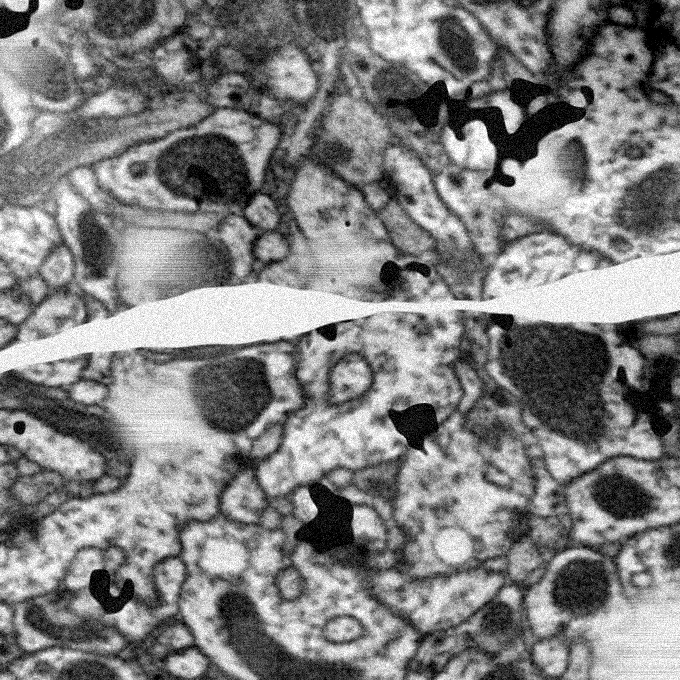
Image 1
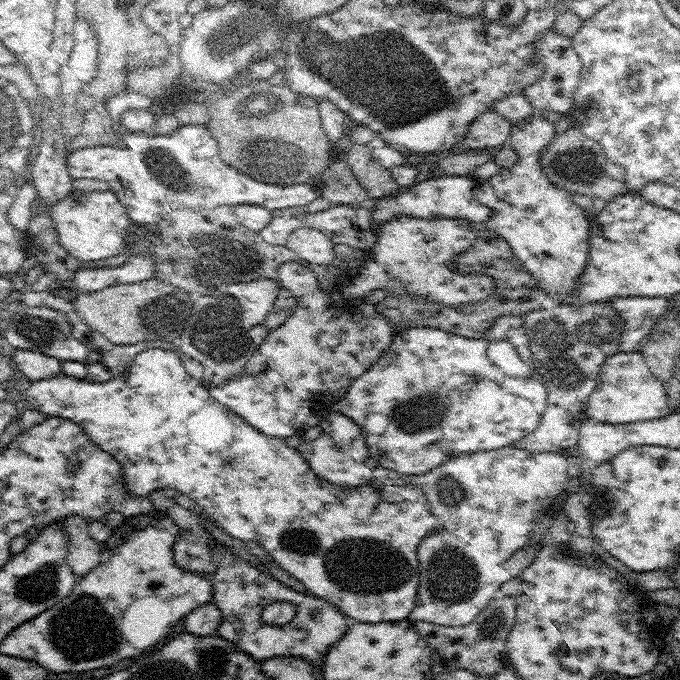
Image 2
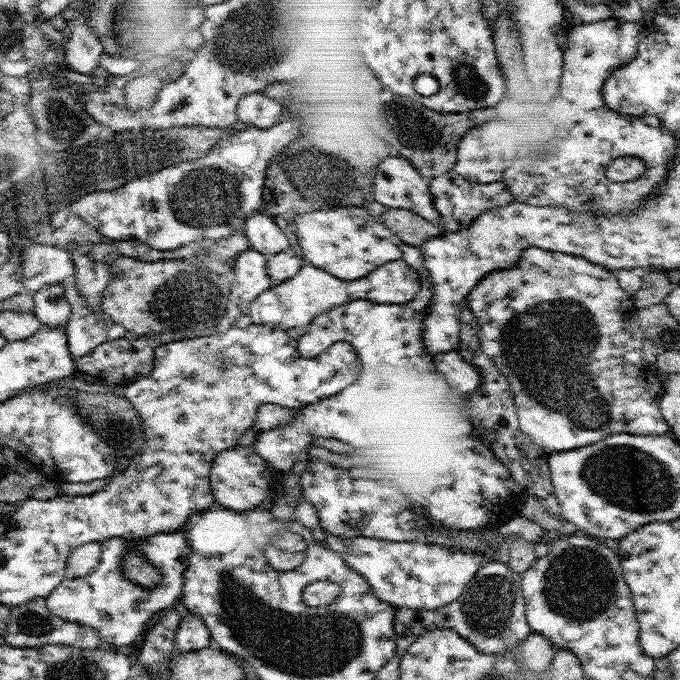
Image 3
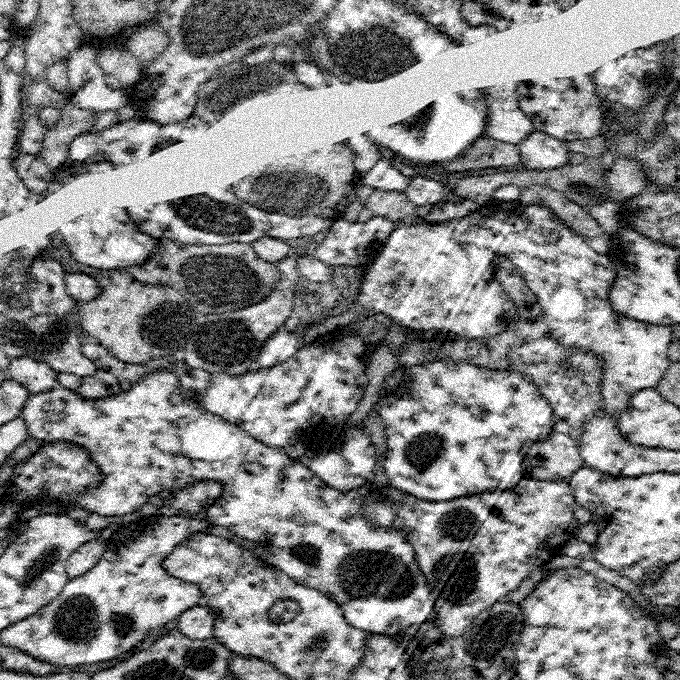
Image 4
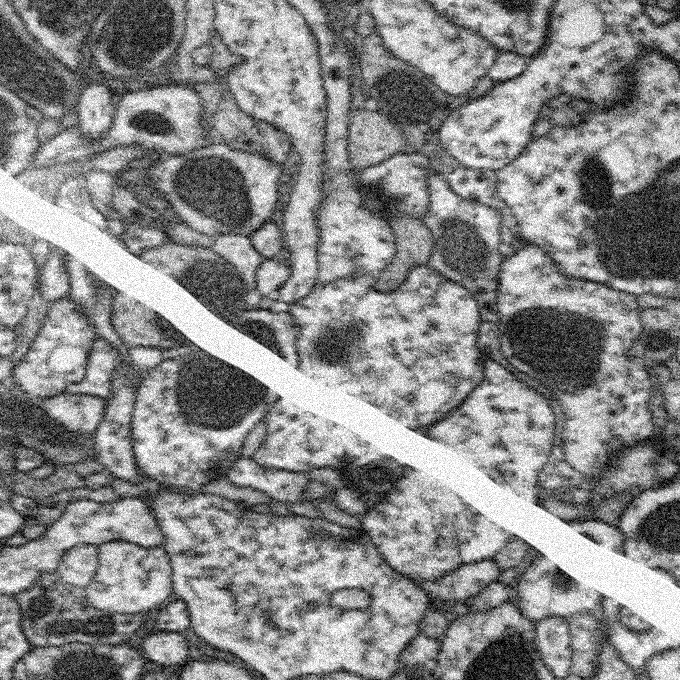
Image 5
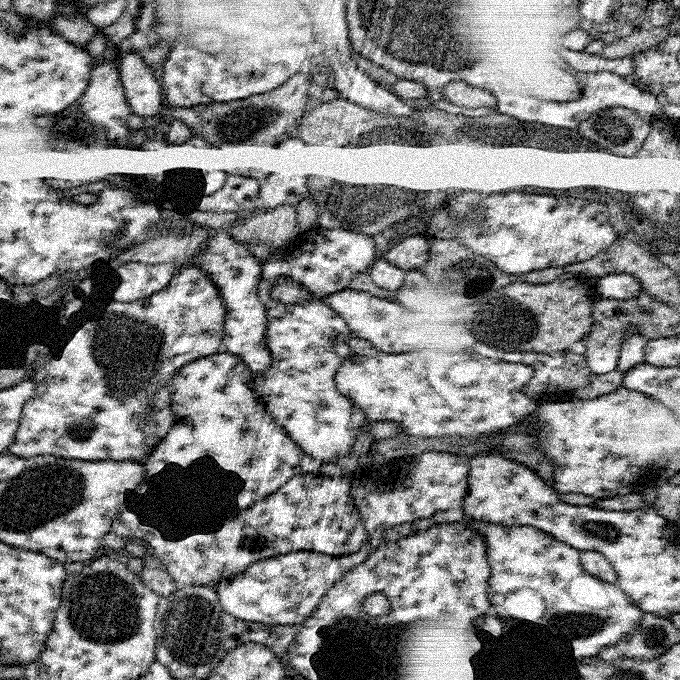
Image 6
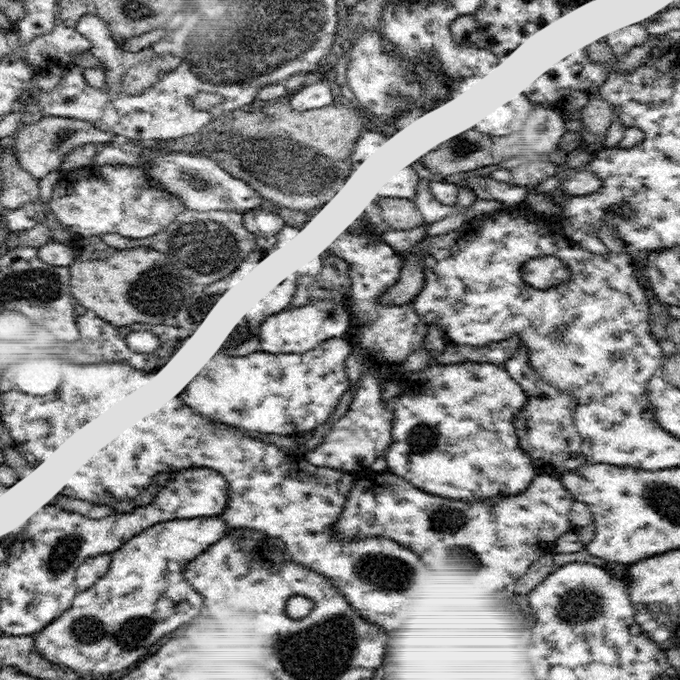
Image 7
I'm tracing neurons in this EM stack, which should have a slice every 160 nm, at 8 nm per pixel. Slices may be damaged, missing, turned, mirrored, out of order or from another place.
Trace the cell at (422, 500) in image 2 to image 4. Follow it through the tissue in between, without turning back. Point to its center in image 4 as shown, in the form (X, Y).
(149, 441)

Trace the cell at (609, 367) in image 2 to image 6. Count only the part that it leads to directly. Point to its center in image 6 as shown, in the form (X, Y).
(2, 408)

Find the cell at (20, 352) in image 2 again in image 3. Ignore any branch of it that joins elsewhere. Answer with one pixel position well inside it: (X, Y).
(15, 326)

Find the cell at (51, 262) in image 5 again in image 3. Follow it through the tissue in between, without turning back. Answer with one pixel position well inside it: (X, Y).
(52, 307)

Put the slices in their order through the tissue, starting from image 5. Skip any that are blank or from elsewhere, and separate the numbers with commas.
5, 1, 3, 6, 7, 4, 2

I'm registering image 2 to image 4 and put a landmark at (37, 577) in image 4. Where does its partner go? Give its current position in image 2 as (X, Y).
(42, 580)

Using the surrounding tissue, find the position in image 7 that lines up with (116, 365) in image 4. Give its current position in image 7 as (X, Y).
(99, 331)

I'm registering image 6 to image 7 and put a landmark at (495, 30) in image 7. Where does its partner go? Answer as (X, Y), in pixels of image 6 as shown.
(174, 35)

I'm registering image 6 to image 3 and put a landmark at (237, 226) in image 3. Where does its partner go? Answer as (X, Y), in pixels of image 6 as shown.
(442, 249)

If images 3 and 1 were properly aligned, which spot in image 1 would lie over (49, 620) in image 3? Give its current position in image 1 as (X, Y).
(50, 627)

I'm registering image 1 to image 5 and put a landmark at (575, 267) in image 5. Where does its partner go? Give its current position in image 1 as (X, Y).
(568, 253)

